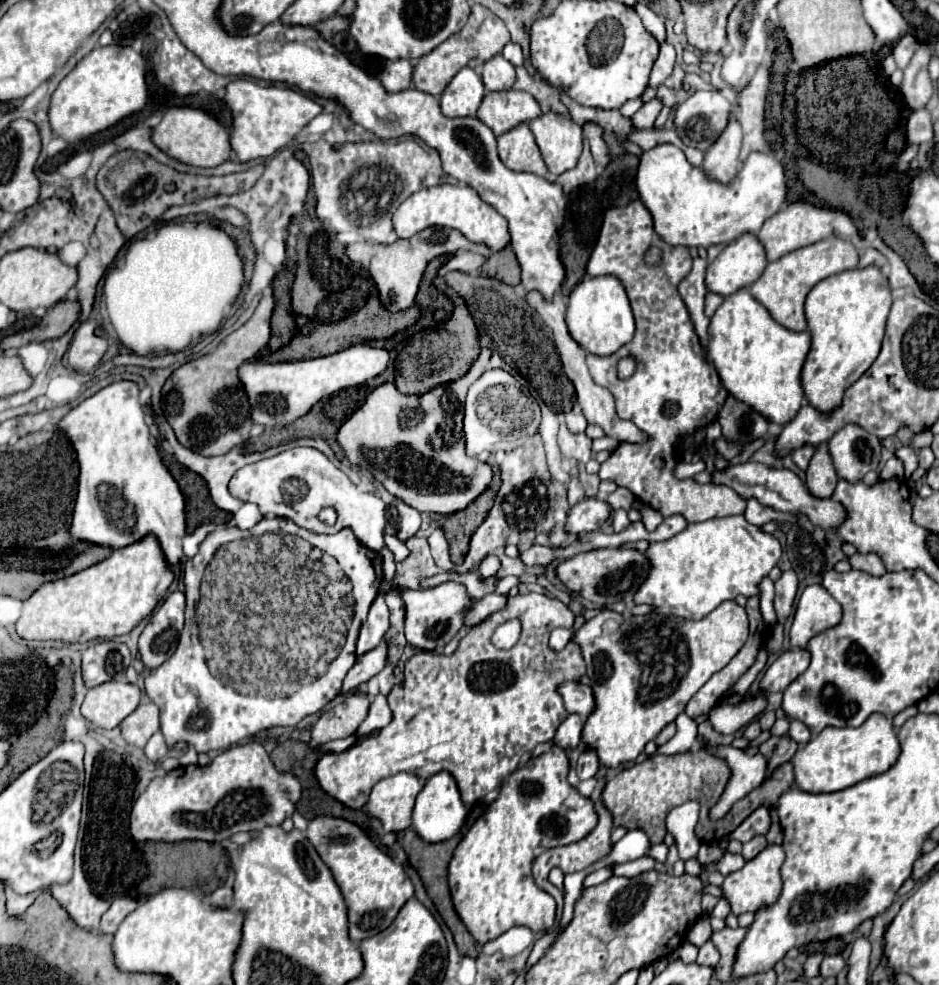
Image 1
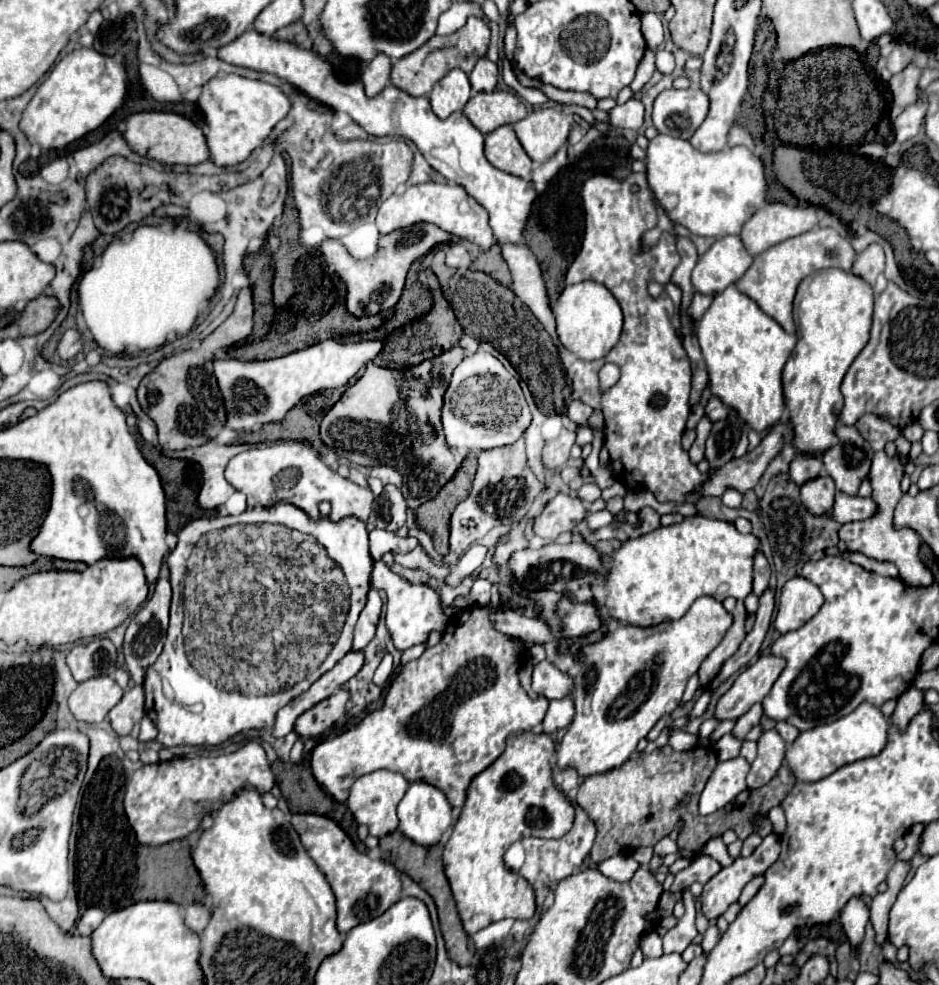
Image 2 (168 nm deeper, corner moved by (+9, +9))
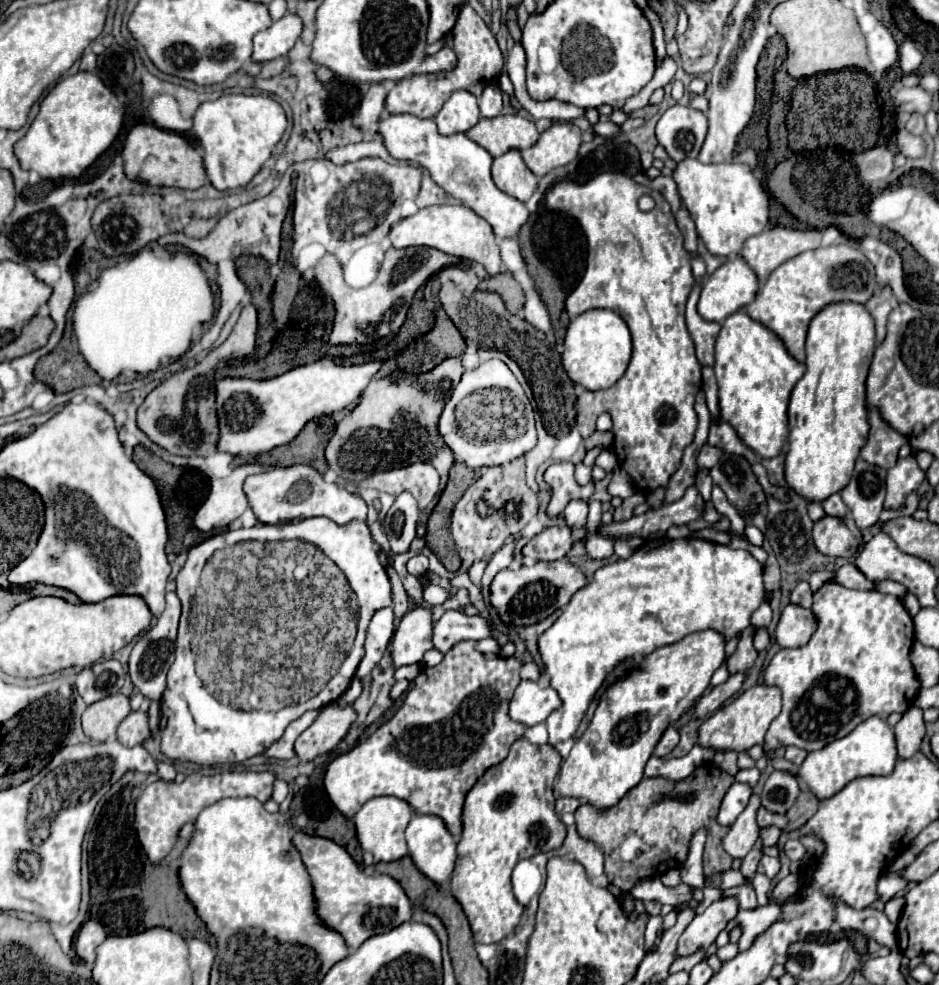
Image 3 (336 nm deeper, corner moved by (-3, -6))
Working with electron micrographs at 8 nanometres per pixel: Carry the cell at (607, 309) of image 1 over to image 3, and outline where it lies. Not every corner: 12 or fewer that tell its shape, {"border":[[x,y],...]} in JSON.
{"border":[[616,312],[570,322],[562,362],[586,390],[626,372],[632,336]]}

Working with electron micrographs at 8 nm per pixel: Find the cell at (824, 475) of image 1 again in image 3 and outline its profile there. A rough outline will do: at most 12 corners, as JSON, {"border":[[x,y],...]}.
{"border":[[824,516],[812,538],[826,556],[850,558],[862,540],[846,516]]}

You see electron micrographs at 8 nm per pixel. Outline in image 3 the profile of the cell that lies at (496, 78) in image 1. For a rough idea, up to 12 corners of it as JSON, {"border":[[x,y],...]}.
{"border":[[488,84],[480,96],[480,114],[494,118],[502,112],[502,90]]}

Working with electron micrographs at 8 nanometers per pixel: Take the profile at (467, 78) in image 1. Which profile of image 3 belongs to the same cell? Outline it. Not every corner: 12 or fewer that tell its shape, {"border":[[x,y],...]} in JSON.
{"border":[[454,92],[436,114],[438,132],[468,132],[480,120],[478,100]]}

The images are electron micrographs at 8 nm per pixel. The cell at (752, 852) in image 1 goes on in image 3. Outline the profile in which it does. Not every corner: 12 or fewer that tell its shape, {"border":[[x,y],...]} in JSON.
{"border":[[762,856],[758,872],[774,878],[780,870],[778,858]]}

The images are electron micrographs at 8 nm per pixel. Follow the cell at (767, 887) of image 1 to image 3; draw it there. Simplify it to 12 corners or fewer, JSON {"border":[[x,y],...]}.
{"border":[[734,896],[696,914],[678,940],[678,954],[708,948],[738,914]]}

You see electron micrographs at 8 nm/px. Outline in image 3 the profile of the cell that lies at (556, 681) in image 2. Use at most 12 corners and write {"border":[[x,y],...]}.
{"border":[[522,680],[510,716],[526,726],[544,722],[560,696],[552,686]]}

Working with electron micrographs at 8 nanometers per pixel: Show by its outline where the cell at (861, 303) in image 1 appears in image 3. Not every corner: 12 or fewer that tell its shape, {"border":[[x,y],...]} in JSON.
{"border":[[826,304],[788,404],[786,482],[840,492],[868,438],[874,320]]}

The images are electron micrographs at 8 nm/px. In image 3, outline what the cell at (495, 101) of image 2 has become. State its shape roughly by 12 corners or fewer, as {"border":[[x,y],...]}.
{"border":[[520,114],[480,118],[466,132],[492,156],[536,144],[540,132]]}

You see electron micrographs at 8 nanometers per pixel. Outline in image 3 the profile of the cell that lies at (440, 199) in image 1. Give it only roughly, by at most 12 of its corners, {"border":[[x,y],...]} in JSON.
{"border":[[464,204],[420,208],[390,232],[502,270],[492,226]]}

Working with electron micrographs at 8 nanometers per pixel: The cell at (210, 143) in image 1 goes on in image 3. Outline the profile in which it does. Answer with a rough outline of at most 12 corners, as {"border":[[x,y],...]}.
{"border":[[138,124],[124,170],[150,186],[196,190],[202,154],[178,132]]}

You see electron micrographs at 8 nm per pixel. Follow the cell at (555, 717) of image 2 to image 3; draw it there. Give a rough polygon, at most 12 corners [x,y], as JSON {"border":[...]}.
{"border":[[702,538],[600,568],[538,640],[574,736],[604,676],[762,602],[762,564]]}

